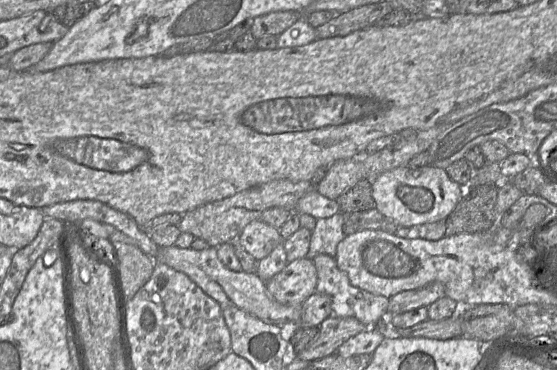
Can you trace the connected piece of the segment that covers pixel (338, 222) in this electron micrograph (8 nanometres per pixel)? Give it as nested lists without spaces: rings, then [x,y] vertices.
[[[342,212],[329,218],[317,219],[306,258],[313,260],[319,254],[335,257],[337,245],[346,236],[343,232],[343,224],[344,213]]]

